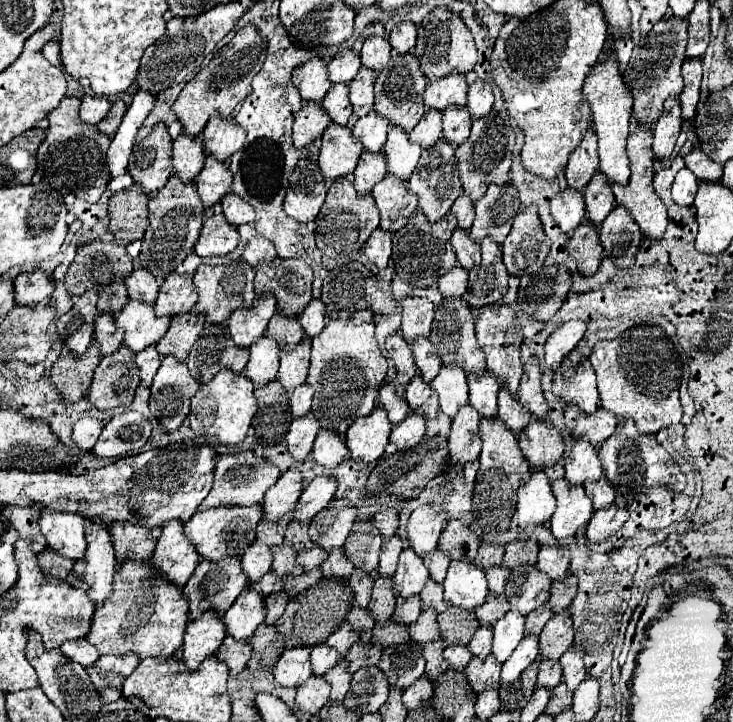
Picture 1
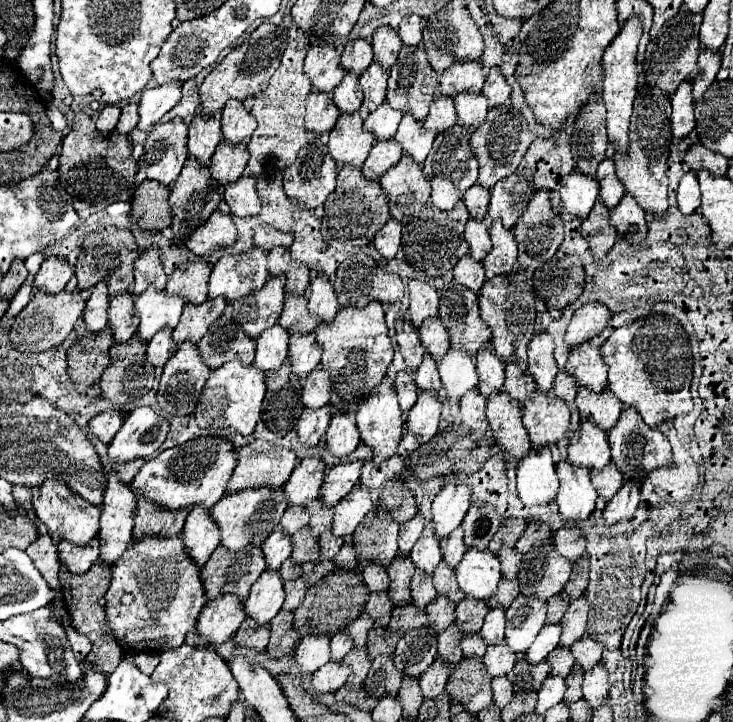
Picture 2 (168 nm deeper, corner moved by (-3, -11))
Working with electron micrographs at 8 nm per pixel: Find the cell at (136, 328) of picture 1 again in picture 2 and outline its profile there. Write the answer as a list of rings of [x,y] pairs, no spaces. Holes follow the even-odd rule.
[[[147,288],[137,300],[135,300],[135,312],[139,314],[139,328],[137,334],[141,340],[151,340],[157,330],[169,326],[175,328],[181,310],[185,306],[183,296],[175,294],[169,296],[167,290],[155,290]]]

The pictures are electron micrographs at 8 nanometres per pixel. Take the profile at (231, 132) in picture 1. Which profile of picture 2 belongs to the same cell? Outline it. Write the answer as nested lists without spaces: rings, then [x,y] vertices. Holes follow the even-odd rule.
[[[229,100],[223,106],[223,114],[221,114],[223,138],[229,140],[231,144],[245,142],[257,128],[255,116],[251,116],[251,112],[245,106],[247,104],[243,104],[239,100]]]

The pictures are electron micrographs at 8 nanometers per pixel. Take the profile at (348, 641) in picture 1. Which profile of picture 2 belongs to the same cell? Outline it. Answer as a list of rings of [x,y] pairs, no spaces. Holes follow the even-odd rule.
[[[361,614],[361,616],[349,626],[349,634],[351,634],[351,638],[355,640],[355,646],[357,646],[357,644],[359,644],[359,646],[365,646],[365,644],[367,644],[367,634],[369,634],[373,622],[375,622],[375,620],[373,620],[369,614]]]

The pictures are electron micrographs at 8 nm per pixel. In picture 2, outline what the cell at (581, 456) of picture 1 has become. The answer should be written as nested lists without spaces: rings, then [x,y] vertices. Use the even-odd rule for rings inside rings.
[[[581,420],[579,428],[569,438],[569,460],[575,466],[605,468],[611,460],[611,448],[607,444],[607,432],[603,432],[591,420]]]

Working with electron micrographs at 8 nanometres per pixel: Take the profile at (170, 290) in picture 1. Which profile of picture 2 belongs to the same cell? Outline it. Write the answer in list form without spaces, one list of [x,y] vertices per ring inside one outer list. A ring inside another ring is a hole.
[[[205,260],[183,262],[175,268],[175,272],[167,280],[167,292],[181,292],[187,302],[203,304],[207,300],[207,280],[213,264]]]

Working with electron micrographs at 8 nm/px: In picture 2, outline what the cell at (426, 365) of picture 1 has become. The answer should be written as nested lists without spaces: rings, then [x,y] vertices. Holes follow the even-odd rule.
[[[433,316],[429,320],[425,320],[419,328],[419,336],[423,342],[423,348],[433,356],[433,358],[441,358],[447,348],[449,348],[449,340],[447,340],[447,328],[443,328],[443,322],[439,320],[439,316]]]

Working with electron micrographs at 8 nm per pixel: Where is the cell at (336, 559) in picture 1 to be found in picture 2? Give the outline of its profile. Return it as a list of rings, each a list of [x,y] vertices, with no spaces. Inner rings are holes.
[[[343,544],[343,548],[335,556],[335,564],[341,568],[355,568],[357,566],[357,556],[353,550],[353,544]]]

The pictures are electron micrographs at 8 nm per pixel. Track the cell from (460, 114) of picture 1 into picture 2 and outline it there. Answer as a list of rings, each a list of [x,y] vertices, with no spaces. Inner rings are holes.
[[[461,92],[461,96],[455,96],[455,108],[459,124],[471,130],[477,130],[489,112],[489,104],[483,92]]]

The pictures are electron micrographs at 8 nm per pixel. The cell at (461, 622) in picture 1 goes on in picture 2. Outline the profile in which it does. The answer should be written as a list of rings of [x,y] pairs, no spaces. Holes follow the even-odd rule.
[[[469,596],[463,598],[457,604],[457,626],[465,632],[465,634],[473,634],[479,632],[485,620],[489,606],[487,600],[471,600]]]

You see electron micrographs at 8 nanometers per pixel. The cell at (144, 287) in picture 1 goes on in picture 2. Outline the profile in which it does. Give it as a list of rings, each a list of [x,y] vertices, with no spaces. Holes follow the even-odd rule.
[[[153,244],[145,252],[139,254],[135,262],[135,284],[133,284],[133,294],[139,296],[145,292],[145,288],[155,286],[155,288],[165,288],[167,284],[167,274],[163,272],[161,264],[161,254],[159,246]]]

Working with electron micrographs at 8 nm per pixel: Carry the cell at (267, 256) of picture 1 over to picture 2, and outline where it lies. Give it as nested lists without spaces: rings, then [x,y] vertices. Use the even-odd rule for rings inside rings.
[[[261,224],[255,230],[255,238],[253,238],[253,244],[263,250],[271,250],[275,246],[291,246],[291,242],[293,242],[291,232],[279,232],[277,228],[271,228],[269,224]]]

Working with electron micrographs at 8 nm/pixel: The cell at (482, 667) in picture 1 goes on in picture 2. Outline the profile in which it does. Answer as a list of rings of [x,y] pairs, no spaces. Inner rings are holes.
[[[501,642],[497,646],[489,646],[485,656],[483,656],[483,662],[485,662],[485,668],[489,670],[489,674],[495,678],[495,676],[501,676],[501,674],[509,674],[515,666],[515,652],[511,652],[507,648],[507,642]]]

